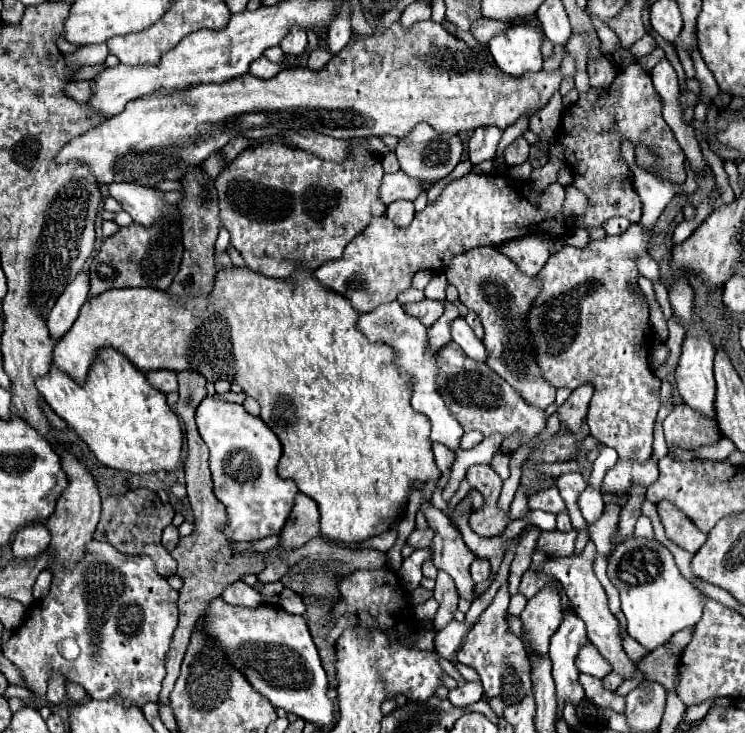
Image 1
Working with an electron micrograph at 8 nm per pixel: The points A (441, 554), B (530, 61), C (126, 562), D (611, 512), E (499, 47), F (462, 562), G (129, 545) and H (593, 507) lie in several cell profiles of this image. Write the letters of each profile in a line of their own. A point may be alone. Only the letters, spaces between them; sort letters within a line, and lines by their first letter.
A F
B E
C
D
G
H

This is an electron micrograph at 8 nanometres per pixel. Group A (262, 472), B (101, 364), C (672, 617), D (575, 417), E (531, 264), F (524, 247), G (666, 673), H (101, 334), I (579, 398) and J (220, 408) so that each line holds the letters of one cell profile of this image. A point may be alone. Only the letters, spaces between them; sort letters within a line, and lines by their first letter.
A J
B
C
D I
E F
G
H

